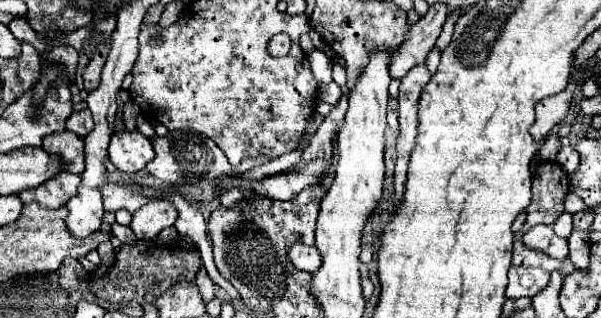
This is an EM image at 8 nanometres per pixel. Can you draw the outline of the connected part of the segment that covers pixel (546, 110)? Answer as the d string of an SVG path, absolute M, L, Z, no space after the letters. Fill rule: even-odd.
M574 76L570 80L570 84L566 86L566 90L562 90L560 94L554 94L550 98L544 98L536 104L536 122L530 128L530 132L534 134L536 140L546 136L556 124L560 124L566 118L566 110L570 108L570 98L574 96L578 84L580 82Z

